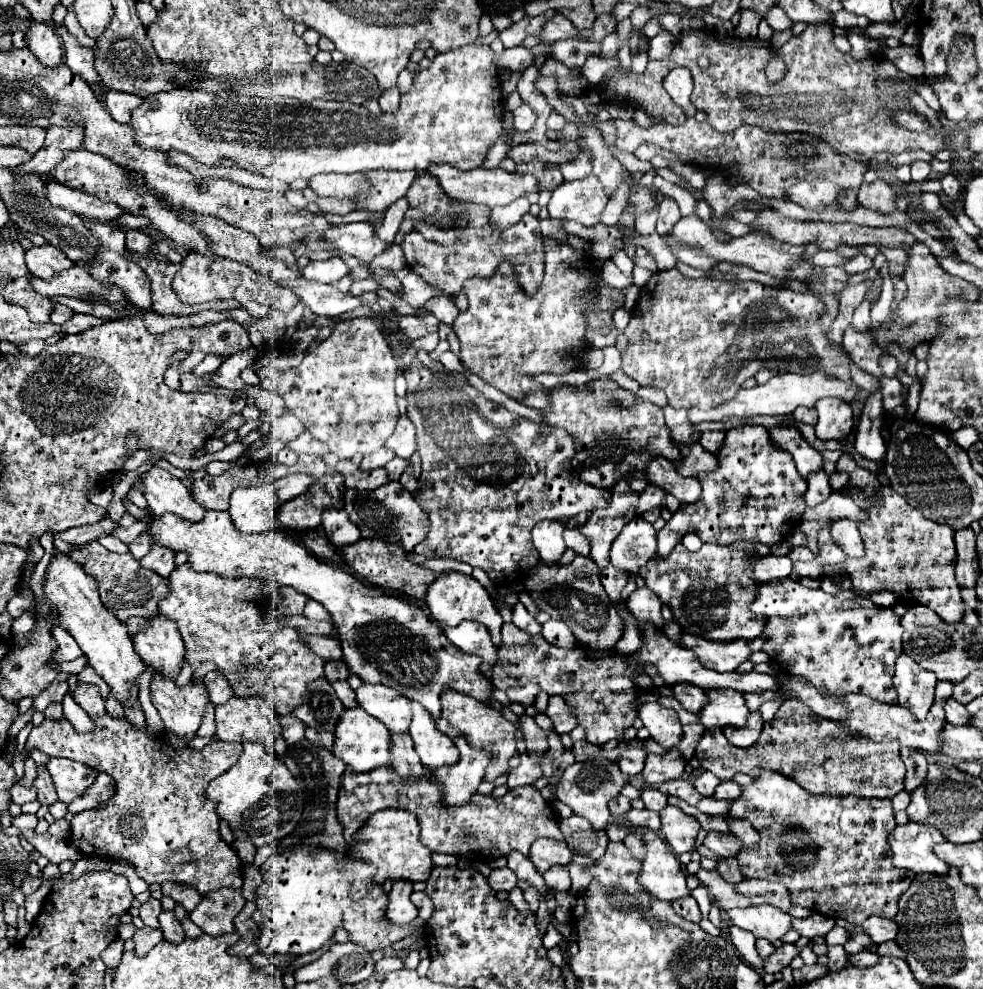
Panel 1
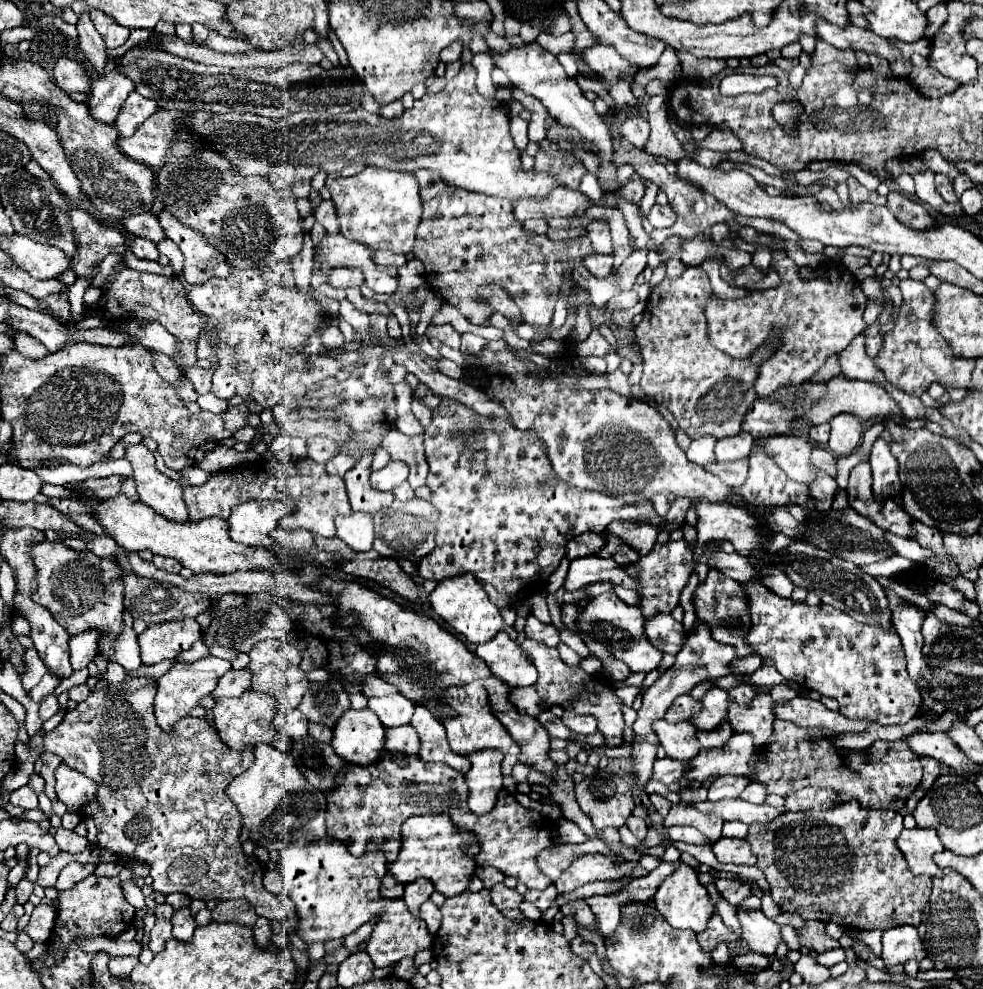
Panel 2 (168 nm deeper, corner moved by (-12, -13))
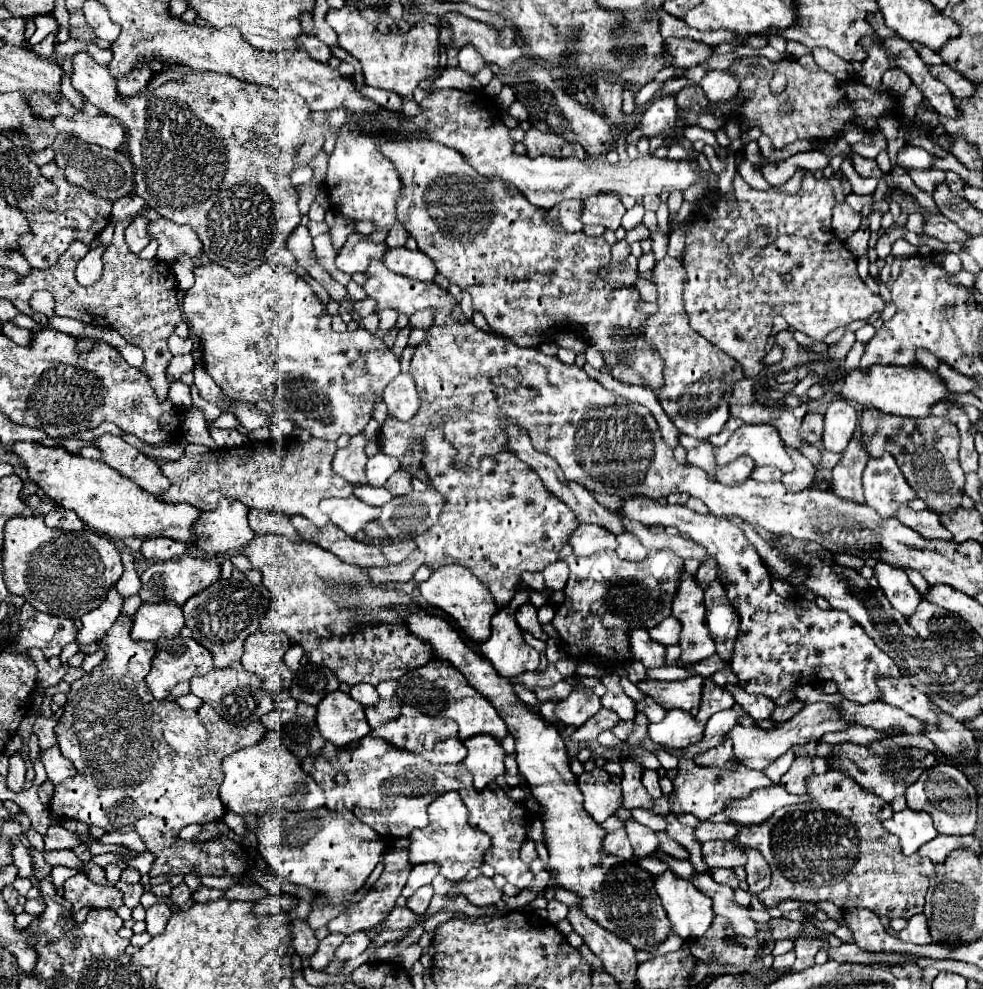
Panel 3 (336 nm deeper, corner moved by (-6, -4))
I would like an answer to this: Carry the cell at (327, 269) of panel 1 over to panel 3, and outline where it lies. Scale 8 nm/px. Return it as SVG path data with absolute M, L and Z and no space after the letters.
M349 234L341 252L337 254L337 268L355 274L355 272L367 272L367 266L371 260L381 260L385 254L385 246L371 242L363 234Z

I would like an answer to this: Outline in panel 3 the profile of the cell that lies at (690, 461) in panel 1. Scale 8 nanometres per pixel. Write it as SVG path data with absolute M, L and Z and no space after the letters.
M741 456L741 458L737 458L735 462L731 462L729 466L717 468L717 480L719 480L721 484L727 484L727 486L741 484L741 482L745 482L745 480L751 476L753 468L755 468L753 458Z

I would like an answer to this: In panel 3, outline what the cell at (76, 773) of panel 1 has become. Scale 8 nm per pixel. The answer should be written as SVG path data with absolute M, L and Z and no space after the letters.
M51 746L43 752L43 764L45 764L47 776L53 784L59 784L61 780L65 780L77 772L75 766L65 756L61 756L59 746Z

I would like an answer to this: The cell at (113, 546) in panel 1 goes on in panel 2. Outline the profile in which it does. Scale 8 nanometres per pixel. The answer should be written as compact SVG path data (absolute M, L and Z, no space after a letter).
M97 537L91 543L87 543L87 549L93 551L97 557L101 559L109 559L109 561L117 561L117 553L119 553L119 545L115 543L115 539L111 537Z

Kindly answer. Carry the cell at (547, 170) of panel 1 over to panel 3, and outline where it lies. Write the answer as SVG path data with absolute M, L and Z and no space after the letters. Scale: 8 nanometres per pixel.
M535 126L525 130L523 144L527 146L527 154L531 158L537 158L537 156L555 156L555 158L575 156L575 152L569 150L569 146L573 146L573 144L567 142L561 134L551 132L551 130L549 132L541 132Z

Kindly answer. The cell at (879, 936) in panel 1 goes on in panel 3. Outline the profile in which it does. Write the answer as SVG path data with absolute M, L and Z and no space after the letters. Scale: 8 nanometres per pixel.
M917 914L909 920L907 928L901 930L897 934L903 942L913 942L913 944L931 944L933 938L929 934L929 926L927 926L927 918L925 914Z

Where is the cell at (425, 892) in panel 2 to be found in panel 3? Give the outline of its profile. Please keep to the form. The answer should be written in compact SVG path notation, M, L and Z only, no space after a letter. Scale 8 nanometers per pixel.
M417 864L417 866L413 866L409 880L407 880L407 886L403 888L403 898L413 896L415 890L425 886L425 884L431 884L431 880L437 876L437 872L439 872L437 864Z

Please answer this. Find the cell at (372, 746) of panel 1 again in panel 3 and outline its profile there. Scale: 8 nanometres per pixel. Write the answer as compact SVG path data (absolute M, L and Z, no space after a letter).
M341 690L329 692L317 704L315 722L321 736L335 746L347 746L349 742L357 742L371 732L365 718L365 708Z

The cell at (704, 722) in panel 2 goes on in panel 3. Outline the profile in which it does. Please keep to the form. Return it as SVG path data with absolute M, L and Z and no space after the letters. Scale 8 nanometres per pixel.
M689 676L685 680L673 680L673 682L663 682L663 680L641 680L637 688L653 698L657 704L661 704L665 710L683 710L693 716L699 712L699 700L701 700L701 688L703 688L703 678L701 676Z

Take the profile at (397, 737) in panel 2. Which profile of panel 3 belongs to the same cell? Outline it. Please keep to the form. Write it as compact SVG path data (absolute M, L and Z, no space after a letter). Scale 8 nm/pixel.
M381 698L377 704L365 706L365 716L369 718L369 726L377 728L377 726L397 718L399 710L401 710L401 700L397 700L397 698Z

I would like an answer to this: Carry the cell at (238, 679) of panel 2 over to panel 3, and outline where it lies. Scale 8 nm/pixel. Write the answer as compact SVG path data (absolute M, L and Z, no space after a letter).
M235 578L217 580L183 604L185 624L191 628L193 638L213 654L215 668L225 668L241 660L243 642L249 634L259 630L259 622L265 610L269 610L269 600L269 590L265 590L263 584Z

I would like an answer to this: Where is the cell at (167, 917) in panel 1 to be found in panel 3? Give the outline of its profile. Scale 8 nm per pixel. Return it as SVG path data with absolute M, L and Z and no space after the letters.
M185 882L177 884L171 892L171 900L179 906L179 908L189 908L191 906L191 890L187 888Z

